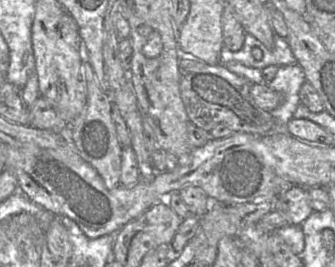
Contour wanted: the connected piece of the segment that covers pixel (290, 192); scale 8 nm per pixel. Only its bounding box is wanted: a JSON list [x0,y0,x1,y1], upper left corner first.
[275,186,313,226]

